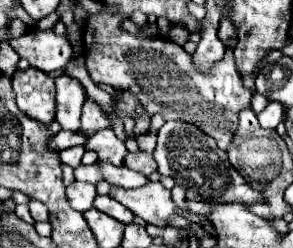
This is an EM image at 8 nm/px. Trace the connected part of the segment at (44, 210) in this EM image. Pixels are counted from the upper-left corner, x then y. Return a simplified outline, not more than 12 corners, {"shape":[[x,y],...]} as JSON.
{"shape":[[36,199],[30,201],[34,221],[48,221],[48,207]]}

